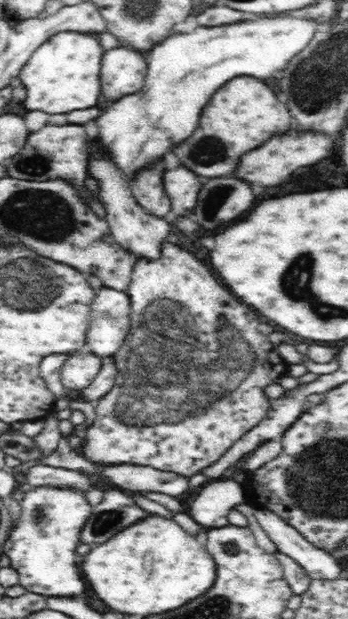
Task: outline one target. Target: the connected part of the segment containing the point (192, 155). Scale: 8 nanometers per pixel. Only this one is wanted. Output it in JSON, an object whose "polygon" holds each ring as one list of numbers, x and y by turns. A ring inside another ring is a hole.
{"polygon":[[235,77,211,96,209,105,205,105,205,111,201,112,200,121,197,133,193,132,193,137,175,145,172,152,197,175,223,177,237,167,239,155,261,147,277,133,285,133,291,115,287,105,275,97,275,91,269,85,253,77]]}

